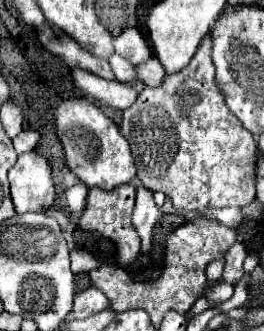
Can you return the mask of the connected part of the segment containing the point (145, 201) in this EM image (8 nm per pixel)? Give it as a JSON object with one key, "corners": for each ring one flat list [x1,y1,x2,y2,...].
{"corners":[[144,185,138,187,138,195,136,195,136,207,134,207,134,215,132,215,132,223,140,235,140,255,150,253,152,249,152,233,154,227,160,221,160,209,156,207,154,199,152,199,152,191,144,189]]}

